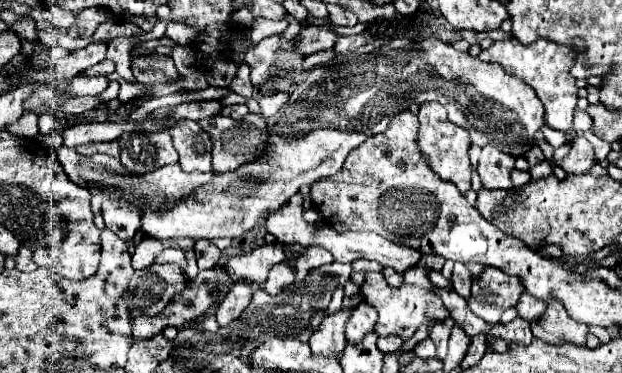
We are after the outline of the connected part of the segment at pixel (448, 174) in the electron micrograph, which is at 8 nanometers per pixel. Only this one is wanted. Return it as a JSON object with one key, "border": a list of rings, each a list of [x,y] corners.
{"border":[[[423,102],[419,106],[419,132],[417,132],[417,148],[421,154],[425,154],[429,166],[435,174],[439,174],[443,180],[453,182],[461,194],[467,194],[471,190],[471,164],[469,164],[469,132],[447,118],[445,106],[439,102]]]}

